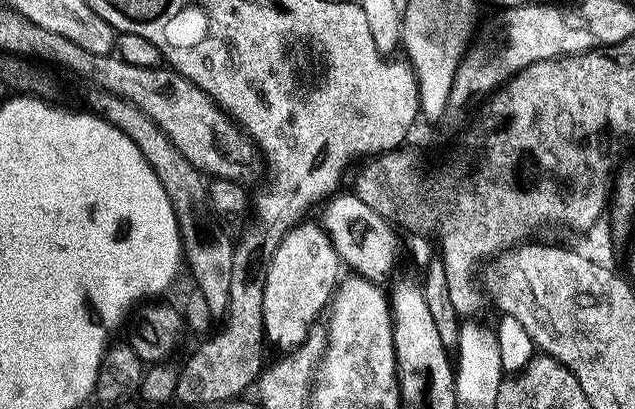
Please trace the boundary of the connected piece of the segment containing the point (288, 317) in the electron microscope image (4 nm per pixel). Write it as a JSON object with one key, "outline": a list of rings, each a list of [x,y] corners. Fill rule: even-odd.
{"outline":[[[309,224],[297,225],[285,234],[281,246],[268,258],[269,270],[263,273],[265,335],[270,346],[278,345],[283,351],[298,349],[307,341],[313,325],[330,308],[343,277],[343,262],[328,233],[320,224]]]}

